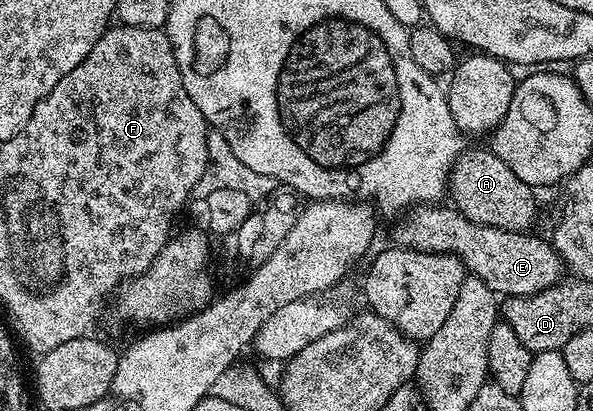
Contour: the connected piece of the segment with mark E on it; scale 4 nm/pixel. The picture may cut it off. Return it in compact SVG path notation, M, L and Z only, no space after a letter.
M419 205L410 222L402 222L395 228L393 241L409 250L456 256L473 277L484 280L499 296L535 294L563 277L563 260L547 239L545 242L531 232L481 226L468 220L459 210L442 205Z

